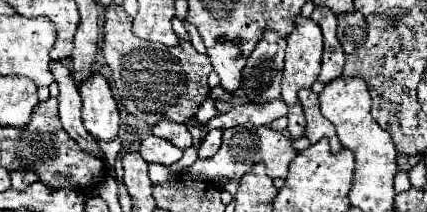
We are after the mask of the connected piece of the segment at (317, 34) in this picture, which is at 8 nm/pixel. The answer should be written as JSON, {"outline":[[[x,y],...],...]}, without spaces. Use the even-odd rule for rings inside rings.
{"outline":[[[295,17],[295,29],[293,33],[287,37],[287,49],[285,49],[285,67],[283,67],[283,79],[281,79],[281,95],[283,101],[289,107],[289,127],[287,131],[293,137],[303,137],[303,129],[305,129],[305,117],[303,117],[303,109],[297,97],[297,91],[301,87],[311,87],[317,81],[319,69],[321,69],[321,53],[323,53],[323,37],[321,37],[321,29],[313,19],[305,19],[305,17]]]}

